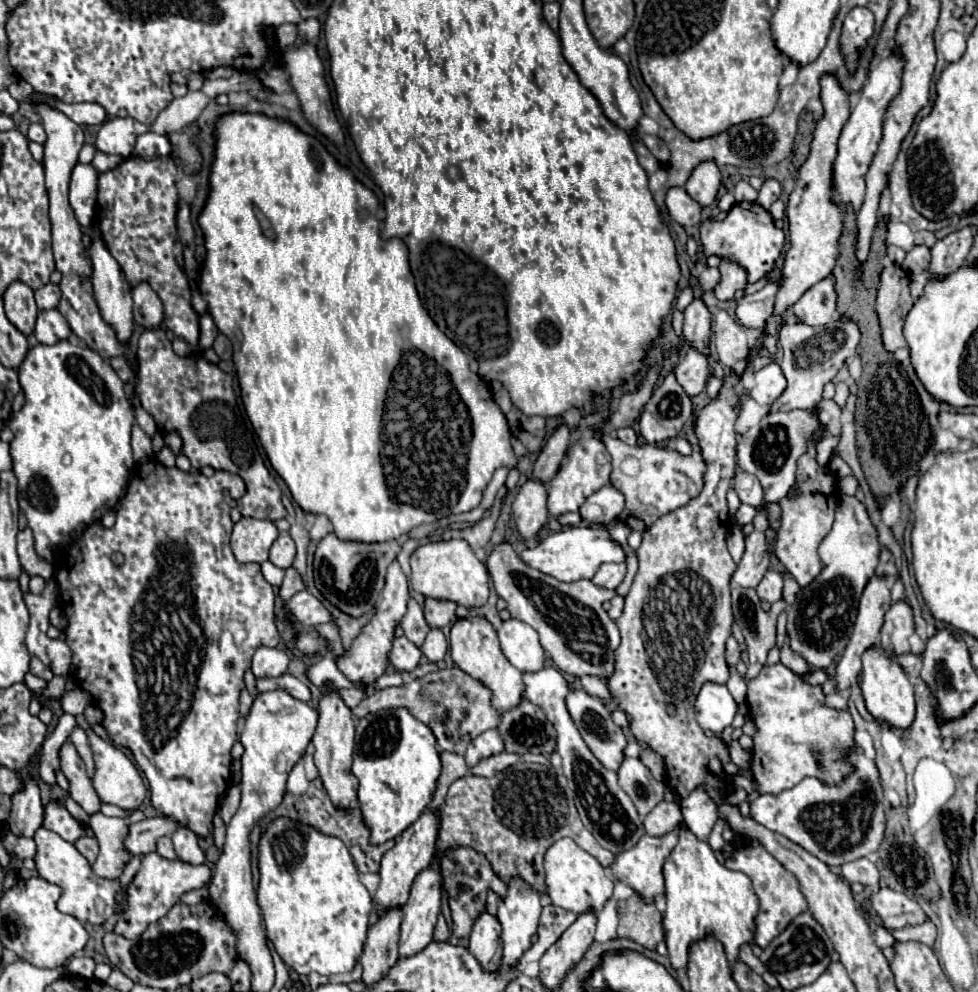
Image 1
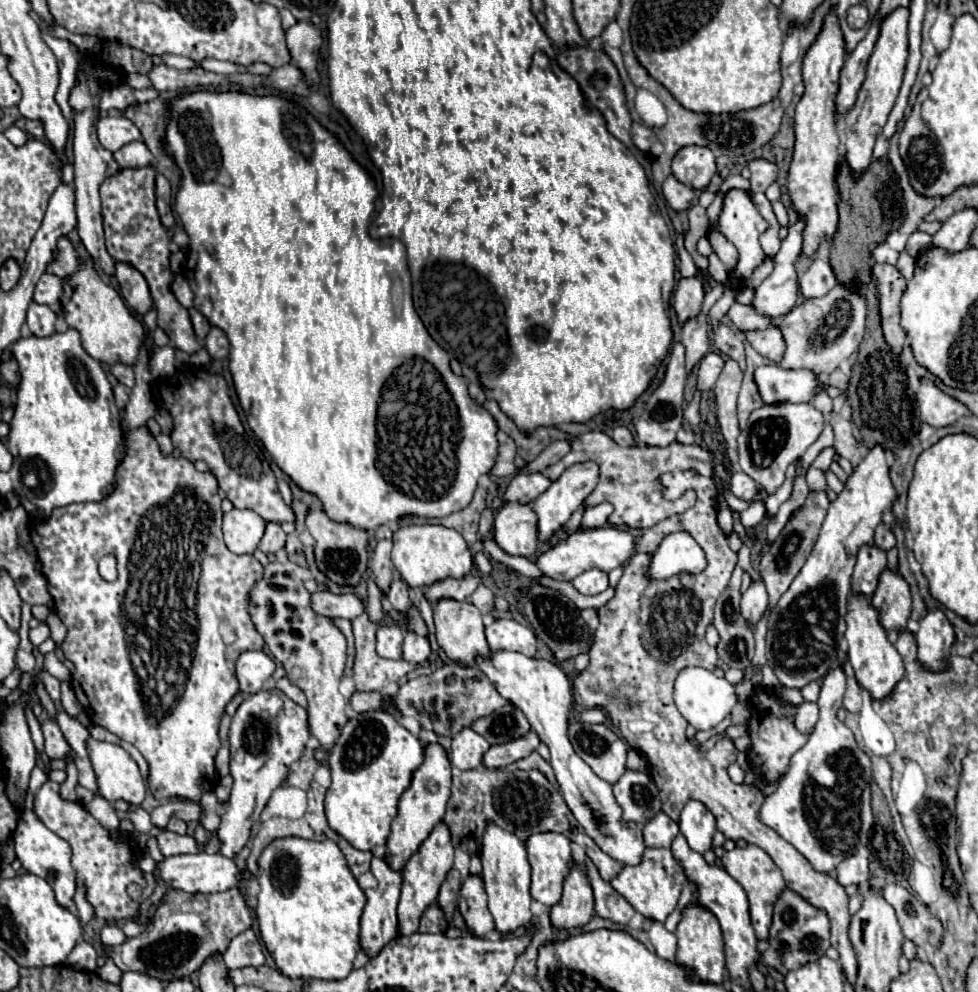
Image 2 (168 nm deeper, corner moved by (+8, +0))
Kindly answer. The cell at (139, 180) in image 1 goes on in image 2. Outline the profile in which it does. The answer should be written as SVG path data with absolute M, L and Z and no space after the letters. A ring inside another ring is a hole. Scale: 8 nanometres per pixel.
M149 164L145 168L123 168L115 176L109 176L99 192L103 202L103 226L105 226L105 242L107 252L115 262L131 264L135 270L139 270L151 290L151 298L155 302L157 310L157 324L165 334L171 338L171 342L181 348L187 354L193 354L201 348L201 342L195 338L187 308L183 308L177 298L171 292L173 272L169 268L169 244L171 238L167 230L163 228L157 208L155 208L155 178L157 178L155 164Z

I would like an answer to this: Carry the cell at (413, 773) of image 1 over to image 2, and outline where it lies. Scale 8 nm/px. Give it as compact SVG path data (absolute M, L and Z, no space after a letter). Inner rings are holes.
M379 708L349 720L329 756L333 778L325 798L329 826L357 850L385 846L397 814L399 796L411 786L413 770L419 768L423 760L423 744L403 728L391 712Z

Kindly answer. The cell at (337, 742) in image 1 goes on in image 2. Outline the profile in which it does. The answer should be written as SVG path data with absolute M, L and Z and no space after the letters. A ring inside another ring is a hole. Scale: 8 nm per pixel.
M291 560L271 562L265 568L263 580L253 588L249 612L255 622L255 628L263 634L271 654L285 666L287 678L305 692L309 732L319 740L319 746L315 748L315 760L321 766L329 768L327 756L331 754L331 748L337 744L341 732L339 728L347 724L347 700L339 692L339 680L343 676L347 660L347 644L345 636L333 626L329 618L323 618L311 610L309 592L297 578L295 568L297 564L293 564Z

